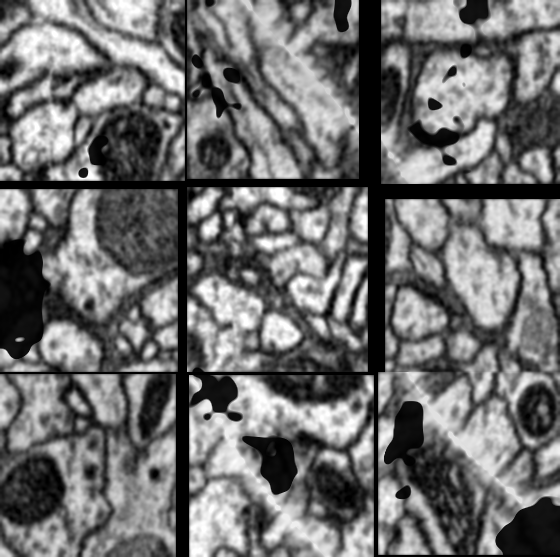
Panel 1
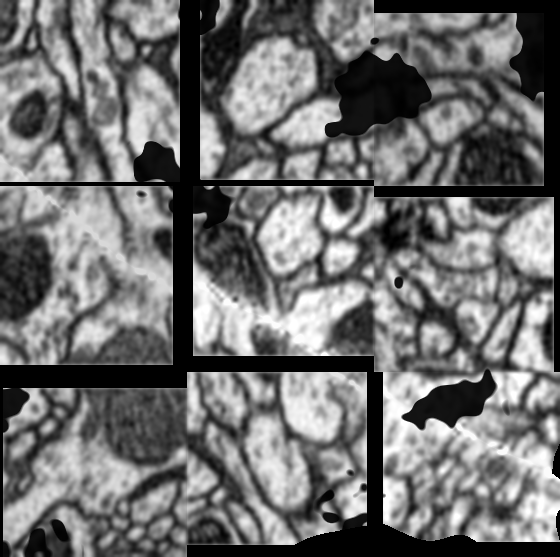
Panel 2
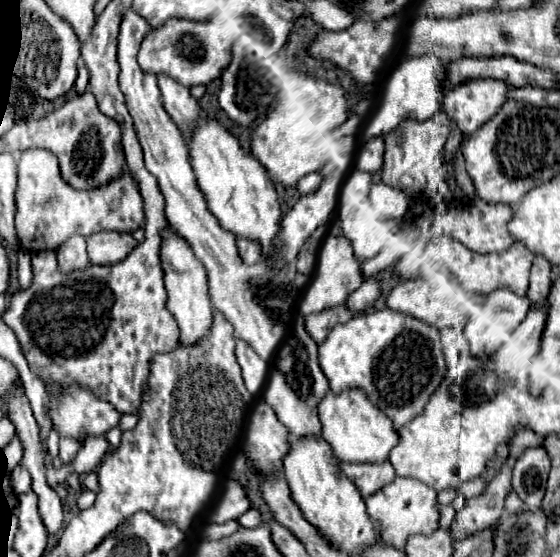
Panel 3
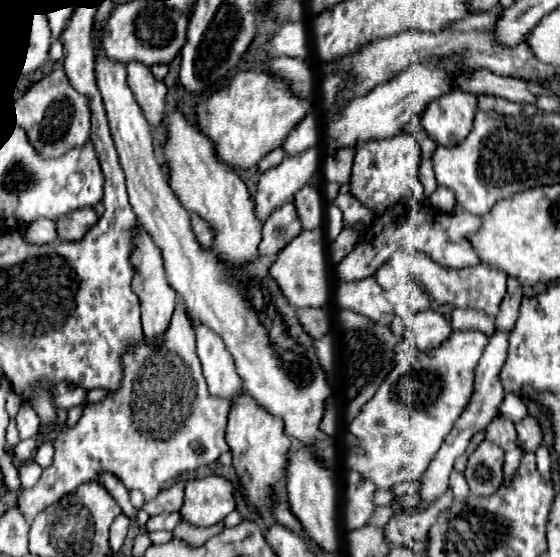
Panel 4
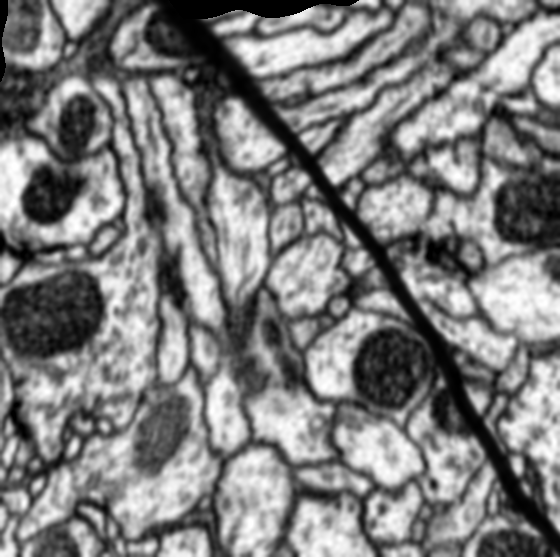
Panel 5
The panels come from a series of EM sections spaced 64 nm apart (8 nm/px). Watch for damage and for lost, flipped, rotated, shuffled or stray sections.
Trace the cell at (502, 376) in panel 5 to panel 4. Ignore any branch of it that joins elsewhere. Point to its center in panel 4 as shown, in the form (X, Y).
(508, 318)

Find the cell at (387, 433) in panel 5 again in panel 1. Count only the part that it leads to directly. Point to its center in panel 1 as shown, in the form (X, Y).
(512, 208)

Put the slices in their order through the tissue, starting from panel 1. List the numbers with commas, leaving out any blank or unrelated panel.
1, 2, 3, 4, 5

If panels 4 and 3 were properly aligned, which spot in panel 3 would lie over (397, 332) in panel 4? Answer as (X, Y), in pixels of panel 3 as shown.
(445, 334)

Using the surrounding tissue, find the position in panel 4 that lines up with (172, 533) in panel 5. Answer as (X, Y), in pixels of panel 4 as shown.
(193, 488)

